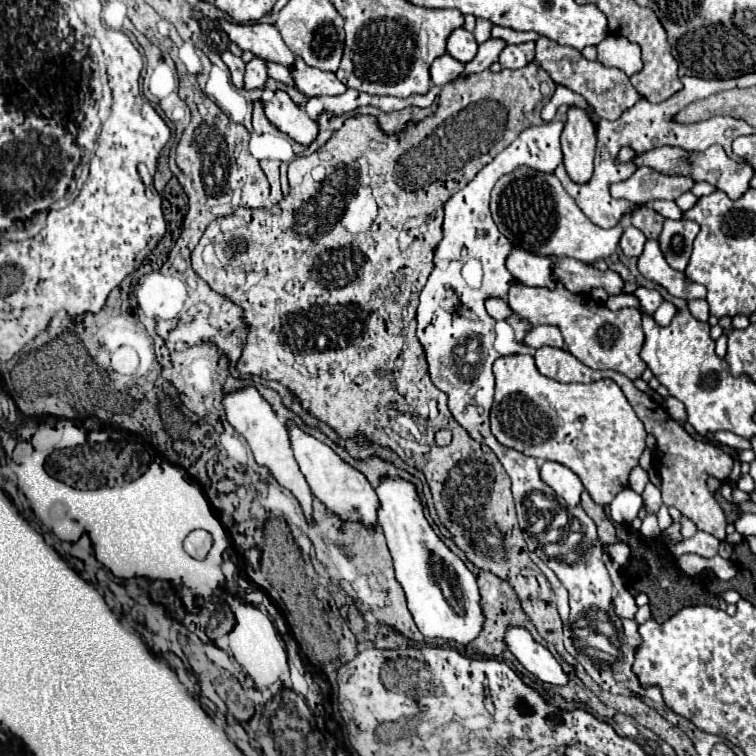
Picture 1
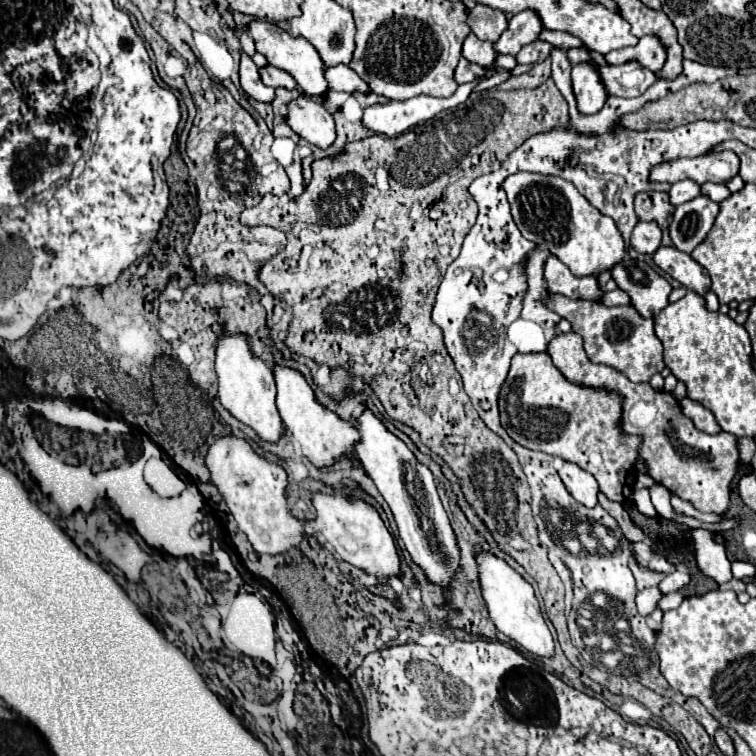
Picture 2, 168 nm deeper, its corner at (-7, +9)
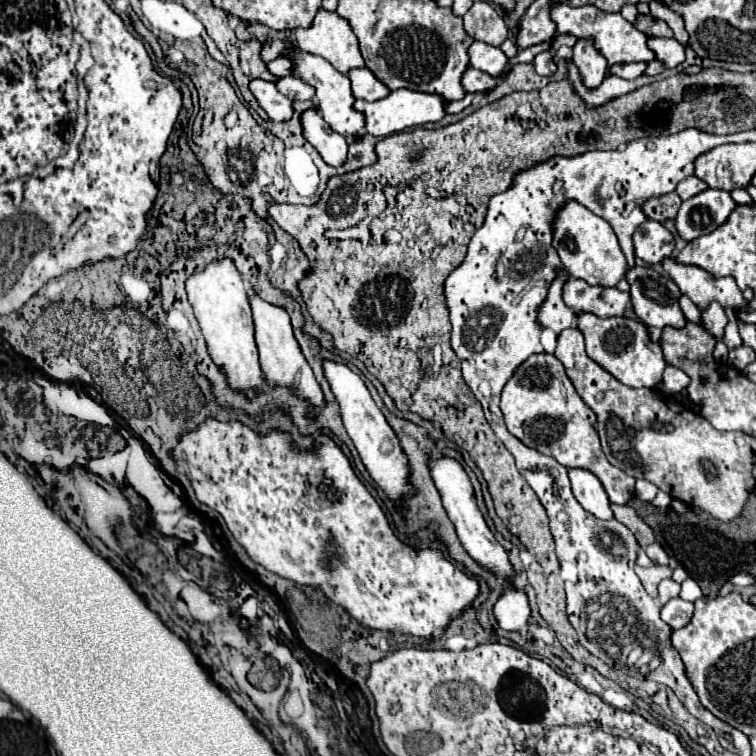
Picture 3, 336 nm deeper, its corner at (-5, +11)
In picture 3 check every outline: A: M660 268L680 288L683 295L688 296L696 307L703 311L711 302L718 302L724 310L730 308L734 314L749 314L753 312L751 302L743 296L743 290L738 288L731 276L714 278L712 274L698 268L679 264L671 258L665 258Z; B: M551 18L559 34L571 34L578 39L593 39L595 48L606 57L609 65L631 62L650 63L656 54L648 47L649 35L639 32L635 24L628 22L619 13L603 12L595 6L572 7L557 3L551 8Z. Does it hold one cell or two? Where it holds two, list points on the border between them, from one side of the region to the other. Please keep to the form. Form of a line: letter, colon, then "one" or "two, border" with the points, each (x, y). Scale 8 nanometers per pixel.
A: one
B: one

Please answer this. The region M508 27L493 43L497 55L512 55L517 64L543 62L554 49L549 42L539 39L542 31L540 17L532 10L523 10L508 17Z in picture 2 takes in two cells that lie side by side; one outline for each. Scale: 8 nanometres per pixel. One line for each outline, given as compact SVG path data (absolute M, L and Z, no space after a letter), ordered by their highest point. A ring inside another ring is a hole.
M523 10L519 14L508 17L508 27L504 33L493 43L497 55L512 55L520 52L522 46L528 45L539 39L542 31L540 17L532 10Z
M536 39L536 41L522 46L520 52L516 54L517 64L530 64L543 62L546 57L549 57L553 46L541 39Z

